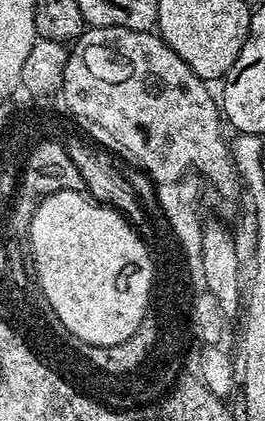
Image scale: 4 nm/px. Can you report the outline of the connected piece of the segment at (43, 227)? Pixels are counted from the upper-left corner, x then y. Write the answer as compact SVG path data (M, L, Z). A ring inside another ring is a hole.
M62 191L52 193L46 197L37 207L33 216L32 225L28 232L28 243L30 245L30 259L36 264L36 272L39 281L42 282L48 295L50 306L53 308L53 315L58 321L59 327L65 328L67 335L73 340L90 342L94 346L118 346L138 330L140 324L139 312L147 309L142 304L143 300L148 300L148 266L145 263L148 256L144 254L144 249L137 244L137 233L131 224L115 208L107 207L93 199L91 195L83 191Z

